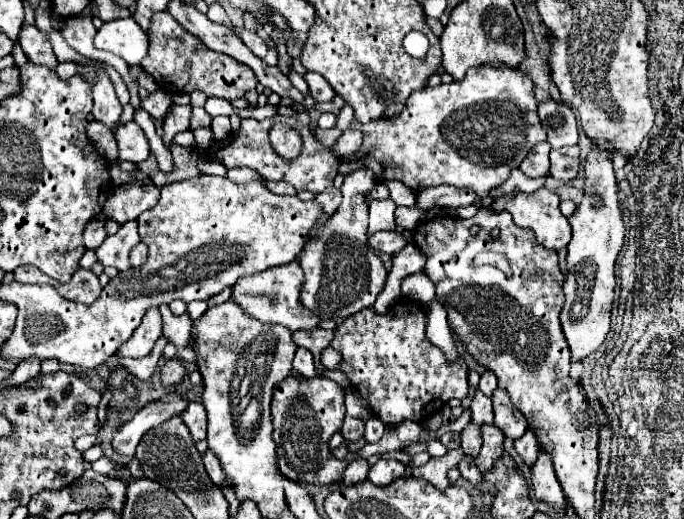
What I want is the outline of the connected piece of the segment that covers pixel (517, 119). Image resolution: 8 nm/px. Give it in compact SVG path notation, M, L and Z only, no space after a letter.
M507 65L473 67L461 81L441 83L437 87L425 87L417 93L411 93L401 115L377 119L365 125L355 121L353 129L363 131L363 145L355 155L341 159L339 173L349 175L359 163L371 169L379 181L397 179L413 191L435 185L453 185L459 189L473 189L477 197L487 197L493 187L503 185L511 169L519 167L523 157L537 143L545 141L545 131L537 117L535 83L521 69L509 69Z

